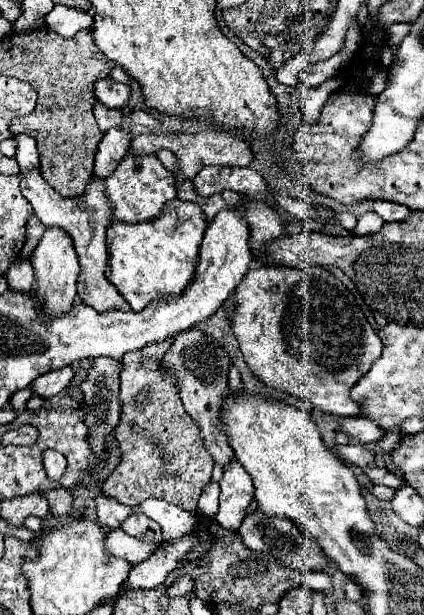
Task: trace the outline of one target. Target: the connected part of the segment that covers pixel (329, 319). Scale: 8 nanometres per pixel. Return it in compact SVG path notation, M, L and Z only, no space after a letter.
M263 265L257 271L247 271L241 285L235 289L237 307L233 313L233 333L241 345L243 359L253 375L271 389L301 397L317 409L337 417L357 417L361 409L351 401L349 389L371 369L381 357L381 339L365 319L347 287L337 283L329 271L319 265L297 269L285 265Z

